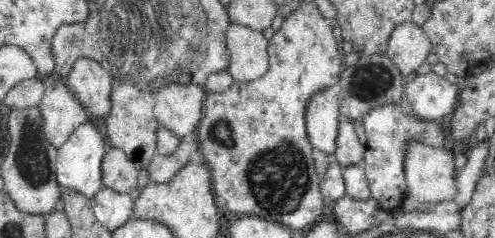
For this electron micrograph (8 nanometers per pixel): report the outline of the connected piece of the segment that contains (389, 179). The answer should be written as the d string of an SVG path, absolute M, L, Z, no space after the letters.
M395 104L376 107L362 116L366 133L363 164L371 195L379 202L382 210L397 214L409 193L403 171L404 143L415 136L423 142L446 149L449 148L447 137L441 128L442 125L434 121L418 119L416 116L409 117Z

